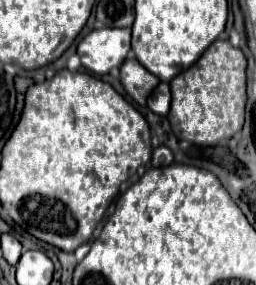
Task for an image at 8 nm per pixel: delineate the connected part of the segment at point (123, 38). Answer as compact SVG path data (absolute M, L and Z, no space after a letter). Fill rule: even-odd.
M130 27L94 29L78 45L82 65L96 75L106 75L112 67L122 65L124 59L128 57L128 51L130 51Z

